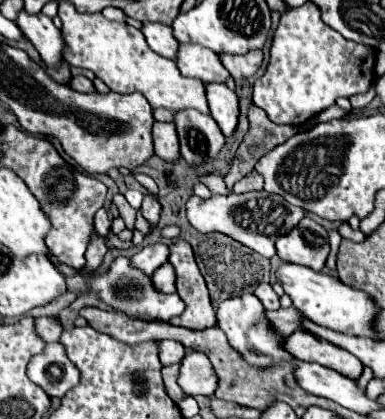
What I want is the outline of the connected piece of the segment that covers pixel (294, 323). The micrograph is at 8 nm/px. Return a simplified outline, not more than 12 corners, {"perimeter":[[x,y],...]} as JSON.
{"perimeter":[[295,306],[267,312],[283,336],[301,330],[305,316]]}

